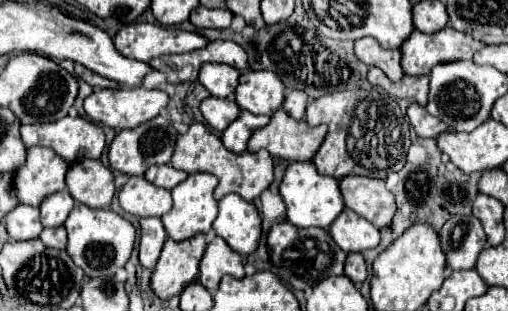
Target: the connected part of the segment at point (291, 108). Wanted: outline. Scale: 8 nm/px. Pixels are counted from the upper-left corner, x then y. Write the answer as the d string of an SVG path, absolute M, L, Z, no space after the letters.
M291 90L283 102L283 108L289 116L293 116L295 120L305 118L305 108L307 108L307 96L301 90Z

